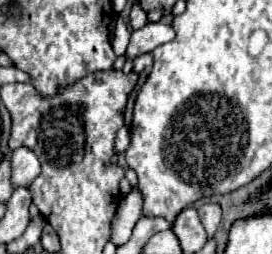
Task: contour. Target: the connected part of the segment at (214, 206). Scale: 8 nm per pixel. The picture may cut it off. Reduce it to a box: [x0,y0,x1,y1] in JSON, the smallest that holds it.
[199,203,221,237]

